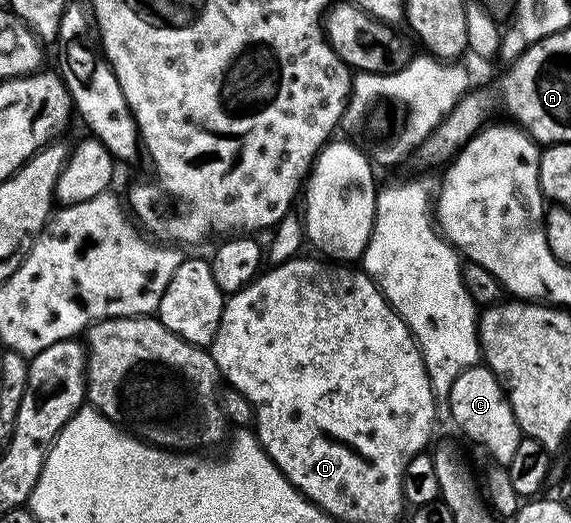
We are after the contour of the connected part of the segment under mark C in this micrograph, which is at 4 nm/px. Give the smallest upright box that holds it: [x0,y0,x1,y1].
[451,362,523,466]

